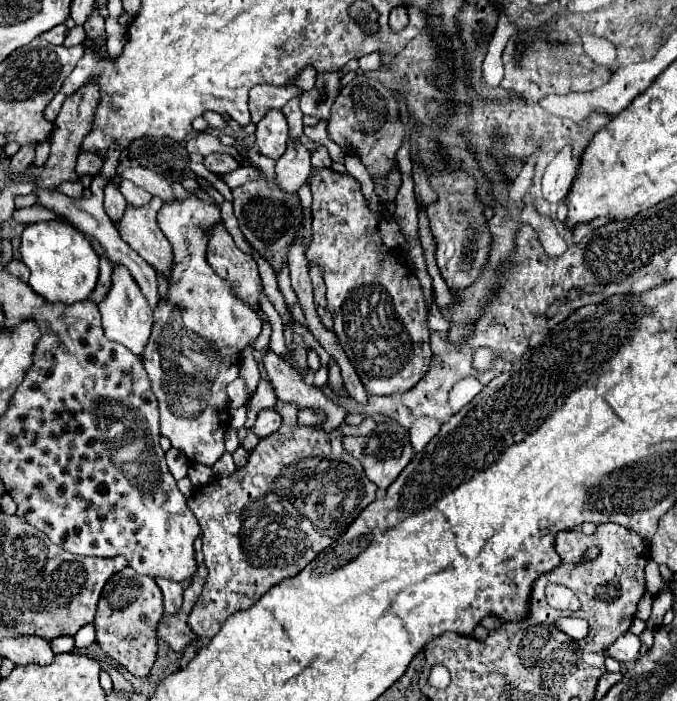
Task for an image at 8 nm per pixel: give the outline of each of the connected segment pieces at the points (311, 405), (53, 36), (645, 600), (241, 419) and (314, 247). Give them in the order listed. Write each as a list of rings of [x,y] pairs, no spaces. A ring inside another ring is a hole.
[[[268,351],[264,357],[264,367],[268,373],[268,379],[282,403],[292,403],[298,409],[312,409],[312,411],[322,411],[324,421],[314,425],[314,429],[322,429],[324,433],[334,431],[346,417],[344,409],[334,405],[318,387],[308,385],[302,375],[282,357],[276,353]]]
[[[56,25],[42,35],[42,39],[46,39],[48,43],[54,43],[54,45],[62,45],[64,37],[66,37],[66,25]]]
[[[646,591],[644,593],[644,597],[640,599],[640,603],[638,603],[638,613],[636,613],[636,617],[640,617],[640,619],[648,619],[650,617],[650,611],[652,611],[652,601],[654,601],[654,595],[650,593],[650,591]]]
[[[244,405],[244,407],[238,407],[238,409],[234,409],[234,411],[230,413],[230,427],[232,427],[232,429],[244,427],[244,423],[246,423],[246,405]]]
[[[312,167],[308,185],[314,195],[314,237],[306,249],[306,257],[320,263],[324,269],[326,299],[334,317],[334,333],[368,393],[402,393],[420,381],[432,359],[420,279],[400,249],[384,247],[380,221],[370,209],[368,199],[362,195],[360,183],[350,173]]]

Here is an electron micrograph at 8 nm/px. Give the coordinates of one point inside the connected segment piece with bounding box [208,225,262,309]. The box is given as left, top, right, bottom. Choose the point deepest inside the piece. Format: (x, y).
(225, 258)

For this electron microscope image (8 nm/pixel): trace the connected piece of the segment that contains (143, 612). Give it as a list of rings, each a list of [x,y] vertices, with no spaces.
[[[126,567],[120,573],[114,573],[108,579],[108,585],[104,585],[104,593],[98,601],[98,611],[94,619],[96,641],[132,675],[146,677],[156,659],[156,625],[162,615],[162,593],[156,581]]]

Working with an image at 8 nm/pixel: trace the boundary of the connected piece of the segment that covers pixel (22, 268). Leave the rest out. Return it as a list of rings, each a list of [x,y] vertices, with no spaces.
[[[12,259],[6,267],[4,267],[10,275],[14,275],[14,277],[18,277],[18,279],[22,279],[24,283],[28,283],[28,267],[22,263],[22,261],[18,261],[18,259]]]

